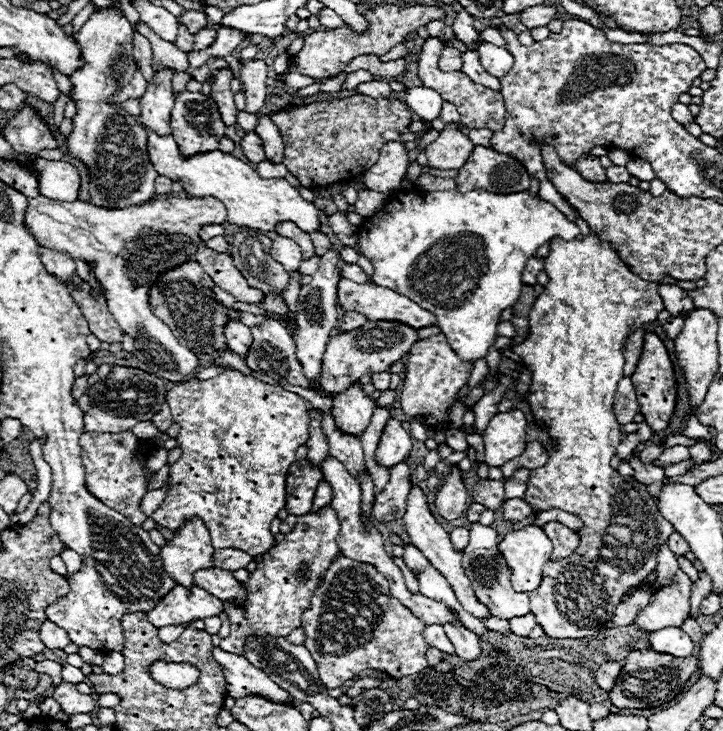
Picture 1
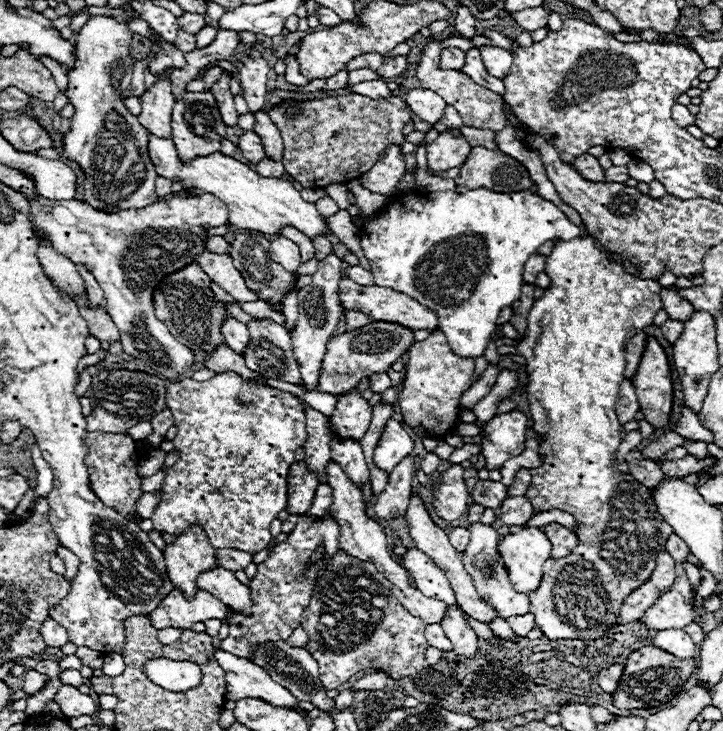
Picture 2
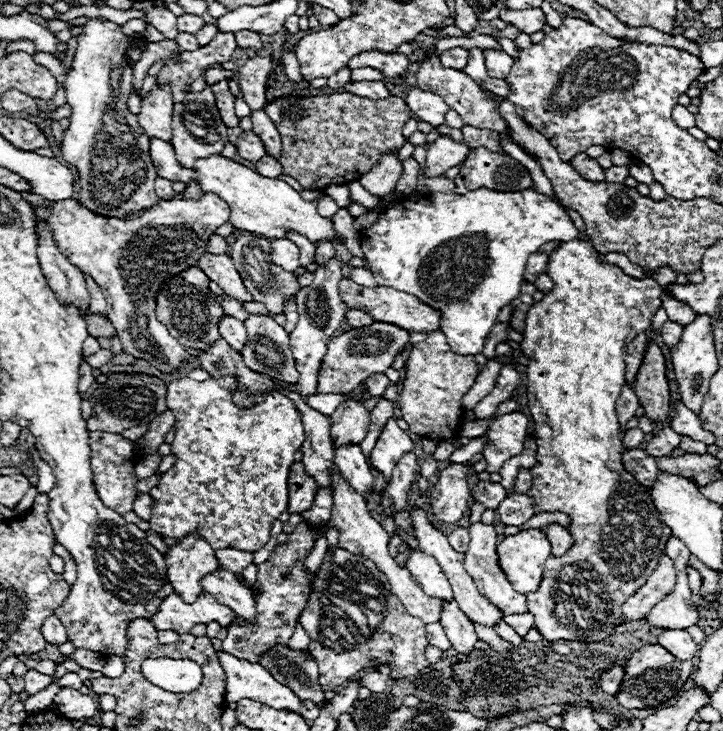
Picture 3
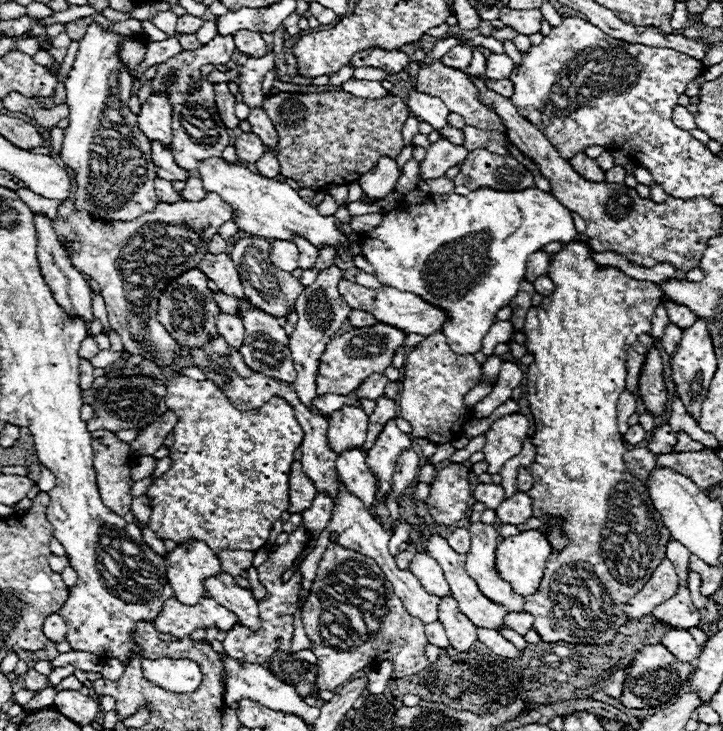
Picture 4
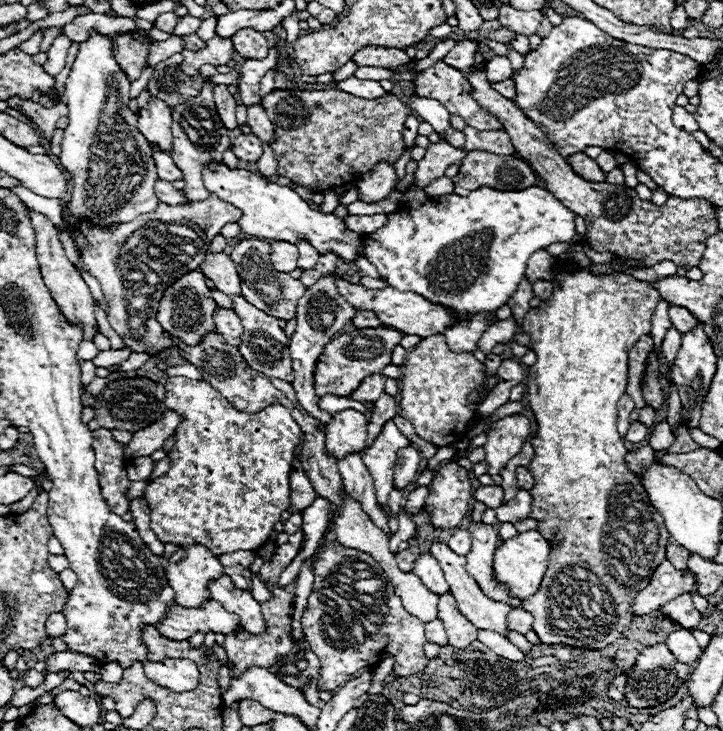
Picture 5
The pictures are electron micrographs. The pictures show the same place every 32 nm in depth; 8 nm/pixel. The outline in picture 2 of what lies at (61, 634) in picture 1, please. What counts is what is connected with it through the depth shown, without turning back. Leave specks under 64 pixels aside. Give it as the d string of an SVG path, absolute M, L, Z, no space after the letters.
M48 618L48 620L42 624L40 634L42 634L42 640L46 642L46 646L50 646L50 648L62 648L64 644L70 642L66 630L64 630L60 624L56 624L52 618Z

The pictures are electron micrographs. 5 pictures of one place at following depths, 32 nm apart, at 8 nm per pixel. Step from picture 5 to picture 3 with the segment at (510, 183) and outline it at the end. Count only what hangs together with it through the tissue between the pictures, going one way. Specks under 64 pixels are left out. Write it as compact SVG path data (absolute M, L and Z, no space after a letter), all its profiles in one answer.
M486 148L470 150L460 174L454 178L454 192L466 194L476 188L490 188L496 192L520 192L532 188L530 172L514 158Z

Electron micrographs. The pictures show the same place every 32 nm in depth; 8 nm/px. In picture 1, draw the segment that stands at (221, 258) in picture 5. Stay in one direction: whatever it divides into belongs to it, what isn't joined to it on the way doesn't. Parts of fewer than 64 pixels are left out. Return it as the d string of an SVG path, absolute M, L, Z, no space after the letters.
M202 240L202 246L198 246L194 260L206 270L206 274L210 274L210 278L216 282L216 286L230 292L238 302L260 304L264 300L264 292L258 288L250 288L246 284L246 278L232 264L232 258L228 254L218 254L218 252L210 250L204 240Z

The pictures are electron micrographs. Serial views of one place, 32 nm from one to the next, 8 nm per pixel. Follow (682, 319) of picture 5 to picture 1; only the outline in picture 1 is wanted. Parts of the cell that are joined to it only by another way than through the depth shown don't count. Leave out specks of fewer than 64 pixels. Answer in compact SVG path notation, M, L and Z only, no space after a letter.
M658 284L658 294L662 296L662 302L672 316L680 316L682 310L694 310L694 302L678 284Z

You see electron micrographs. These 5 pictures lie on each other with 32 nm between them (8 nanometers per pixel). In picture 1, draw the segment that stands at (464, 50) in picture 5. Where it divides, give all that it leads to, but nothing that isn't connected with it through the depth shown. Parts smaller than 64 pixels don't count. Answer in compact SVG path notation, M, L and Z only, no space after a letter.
M444 48L438 60L438 68L440 70L460 70L462 68L462 60L460 60L460 50L456 48Z

